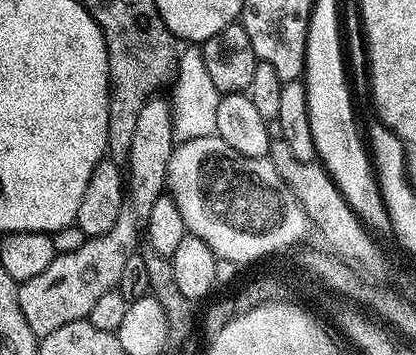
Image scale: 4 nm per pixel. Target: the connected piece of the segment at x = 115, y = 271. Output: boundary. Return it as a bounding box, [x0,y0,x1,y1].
[18,97,172,337]

